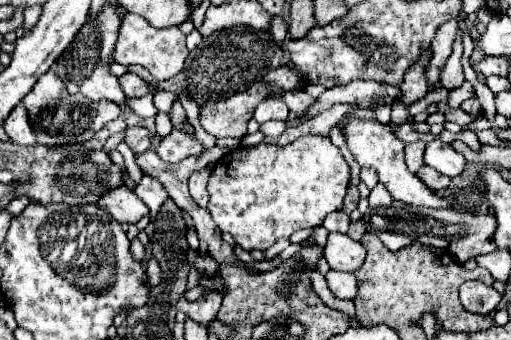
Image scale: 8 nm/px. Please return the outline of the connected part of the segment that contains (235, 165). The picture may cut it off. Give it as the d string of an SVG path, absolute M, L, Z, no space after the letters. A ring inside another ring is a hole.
M306 136L286 146L260 142L252 148L234 148L216 162L208 178L208 212L240 248L266 250L278 238L318 226L330 212L340 210L348 184L350 166L330 138Z

